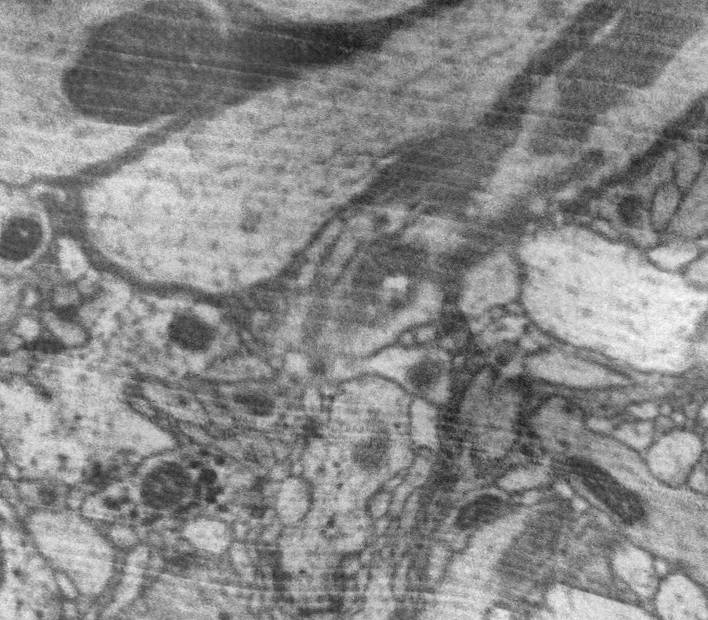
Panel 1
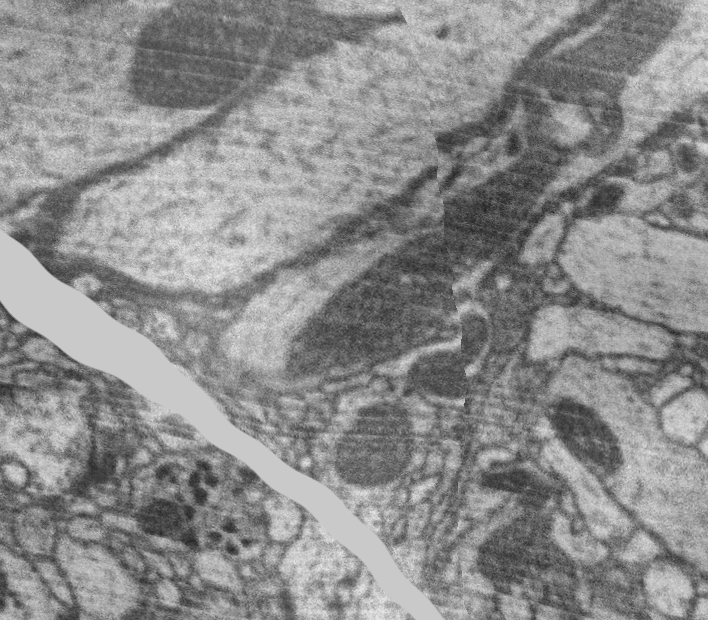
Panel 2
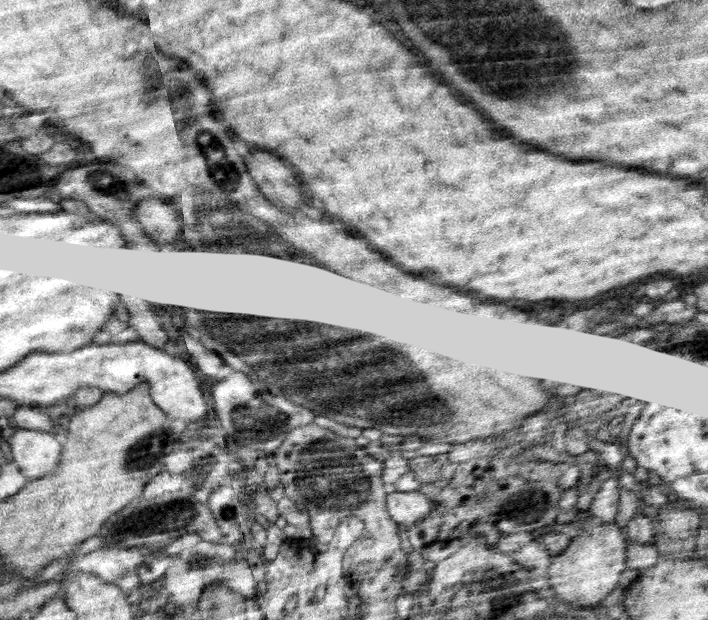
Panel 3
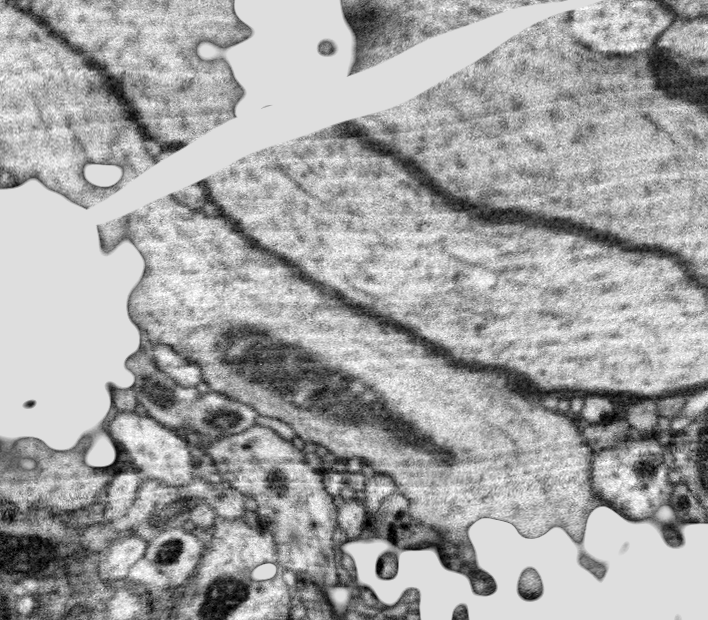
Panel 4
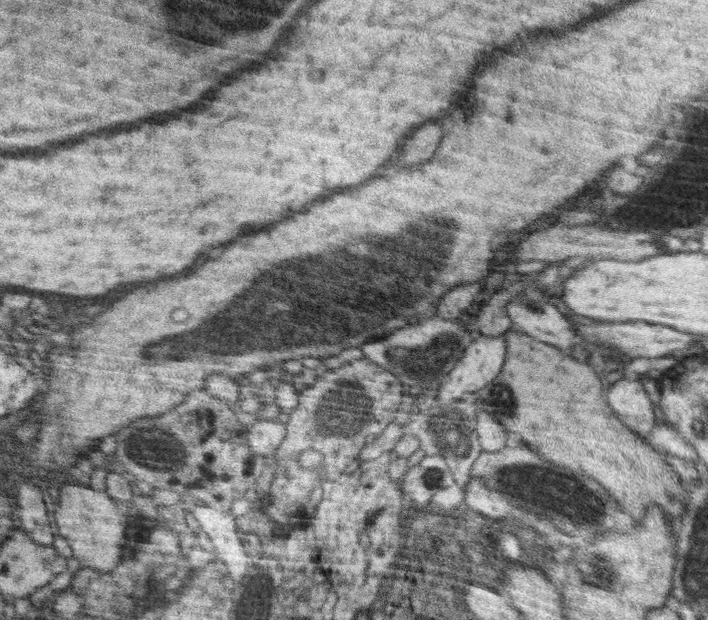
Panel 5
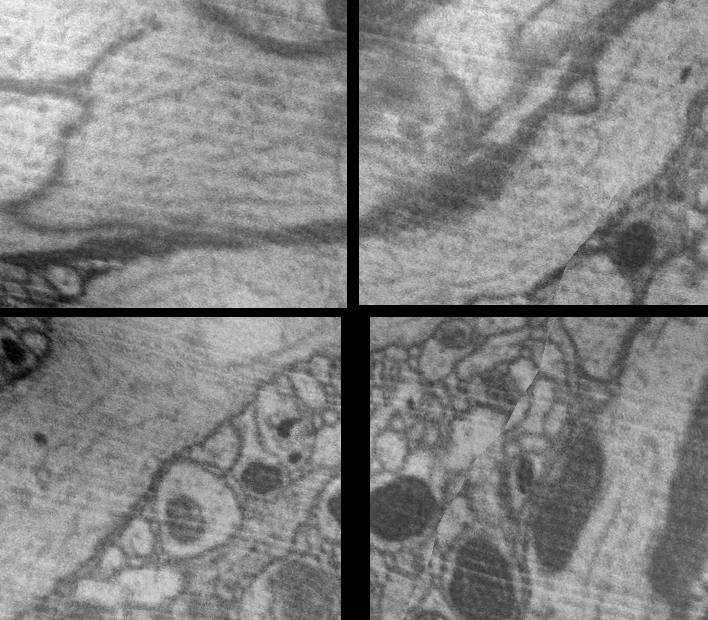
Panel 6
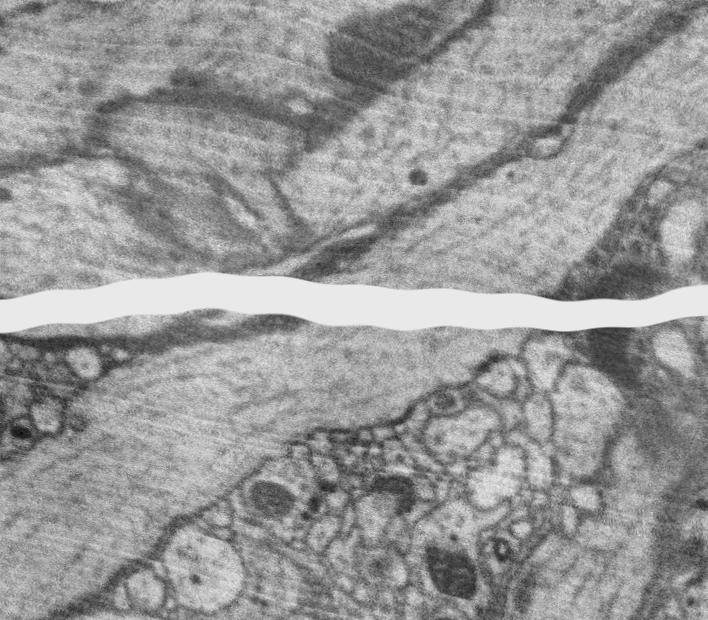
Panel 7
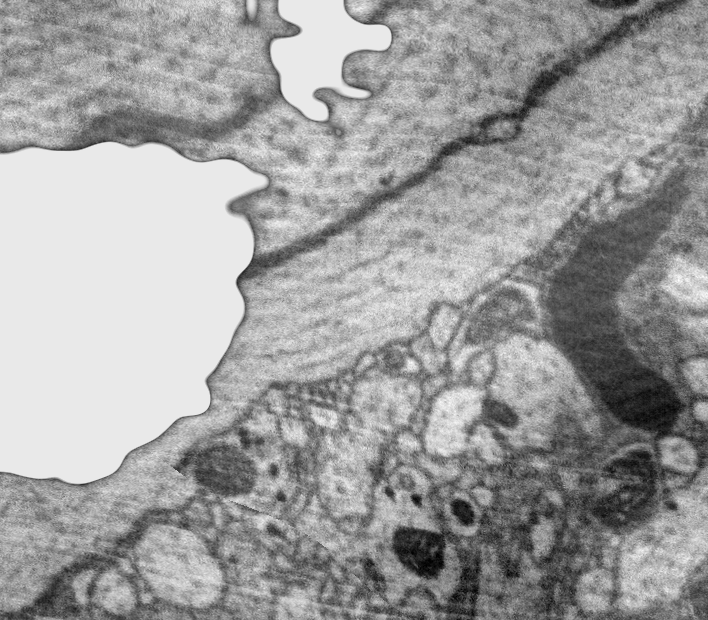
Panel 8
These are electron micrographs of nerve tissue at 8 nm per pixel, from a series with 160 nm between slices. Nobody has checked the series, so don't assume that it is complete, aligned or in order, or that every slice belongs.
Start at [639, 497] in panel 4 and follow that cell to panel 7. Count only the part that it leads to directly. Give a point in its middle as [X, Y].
[47, 414]

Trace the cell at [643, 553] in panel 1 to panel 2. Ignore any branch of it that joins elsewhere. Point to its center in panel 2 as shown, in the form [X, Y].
[604, 519]

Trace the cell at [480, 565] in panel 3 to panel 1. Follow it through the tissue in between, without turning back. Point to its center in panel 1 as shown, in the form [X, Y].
[210, 535]

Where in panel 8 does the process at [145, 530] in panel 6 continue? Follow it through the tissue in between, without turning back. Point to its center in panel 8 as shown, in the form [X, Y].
[114, 593]

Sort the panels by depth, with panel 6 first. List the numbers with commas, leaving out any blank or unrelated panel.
6, 7, 8, 4, 5, 3, 2, 1

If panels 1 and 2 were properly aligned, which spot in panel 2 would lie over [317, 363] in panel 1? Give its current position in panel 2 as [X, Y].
[307, 359]

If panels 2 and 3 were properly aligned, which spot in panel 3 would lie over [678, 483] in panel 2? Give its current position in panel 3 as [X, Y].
[50, 512]

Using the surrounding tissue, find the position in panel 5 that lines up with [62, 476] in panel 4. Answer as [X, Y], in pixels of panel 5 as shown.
[534, 407]

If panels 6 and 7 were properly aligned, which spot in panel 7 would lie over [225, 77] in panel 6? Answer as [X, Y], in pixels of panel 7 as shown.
[227, 130]

